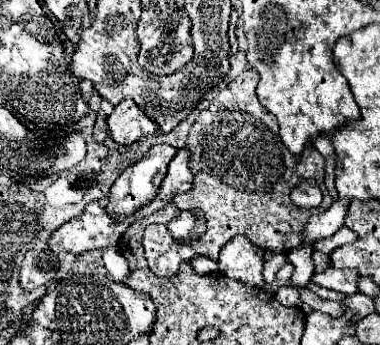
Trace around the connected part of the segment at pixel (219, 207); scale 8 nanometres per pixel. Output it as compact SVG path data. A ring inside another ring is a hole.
M253 68L239 74L225 86L207 110L199 114L187 136L187 150L191 152L189 164L195 174L193 188L187 194L173 198L179 210L197 206L205 214L207 230L191 242L173 238L165 224L151 224L143 234L143 248L149 268L159 278L175 276L181 260L195 256L209 256L217 260L219 250L237 234L247 236L255 246L271 252L291 252L303 244L303 230L313 214L325 212L333 198L323 186L323 206L299 210L291 204L289 192L305 178L315 178L323 184L325 162L321 154L309 144L299 156L293 156L279 136L277 118L257 100L259 72Z

